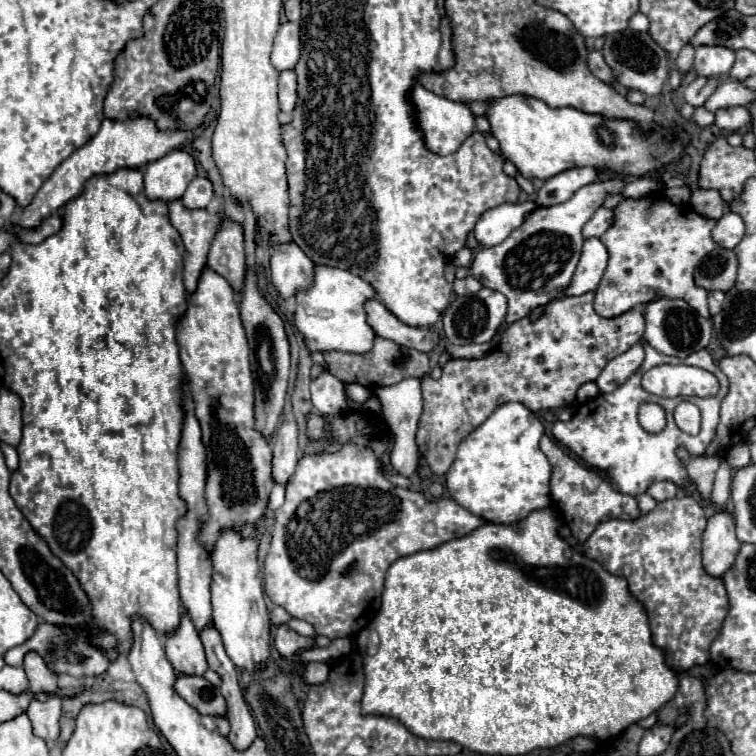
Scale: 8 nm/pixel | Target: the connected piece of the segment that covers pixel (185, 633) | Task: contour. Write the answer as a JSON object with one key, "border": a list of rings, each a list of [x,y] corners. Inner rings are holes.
{"border":[[[182,609],[180,625],[178,629],[166,633],[166,657],[176,669],[176,673],[186,673],[186,675],[204,675],[208,669],[206,657],[204,657],[204,647],[202,641],[190,625],[190,617],[186,617],[186,609]]]}

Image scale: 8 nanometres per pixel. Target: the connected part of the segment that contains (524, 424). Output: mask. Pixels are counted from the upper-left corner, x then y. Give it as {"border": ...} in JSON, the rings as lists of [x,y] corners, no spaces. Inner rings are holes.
{"border":[[[506,403],[498,407],[478,429],[474,429],[458,447],[456,461],[446,473],[446,489],[464,509],[482,517],[488,523],[516,523],[524,519],[534,509],[544,509],[550,505],[550,473],[552,465],[540,451],[540,437],[544,427],[540,419],[526,409],[522,403]]]}

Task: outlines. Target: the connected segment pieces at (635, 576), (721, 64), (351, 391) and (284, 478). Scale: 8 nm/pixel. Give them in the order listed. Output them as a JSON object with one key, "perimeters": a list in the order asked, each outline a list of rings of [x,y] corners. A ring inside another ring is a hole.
{"perimeters":[[[[682,495],[658,503],[650,513],[634,519],[598,523],[584,543],[584,555],[598,561],[612,575],[628,579],[630,593],[644,603],[652,641],[666,651],[670,667],[690,669],[708,663],[710,643],[728,615],[728,597],[722,581],[704,571],[700,537],[706,515],[694,497]]],[[[700,45],[696,47],[694,71],[702,77],[722,77],[734,65],[734,51],[724,45]]],[[[350,383],[348,387],[348,397],[358,401],[358,403],[364,403],[368,399],[368,387],[362,387],[358,383]]],[[[294,421],[282,423],[272,439],[272,479],[288,485],[298,463],[298,427]]]]}

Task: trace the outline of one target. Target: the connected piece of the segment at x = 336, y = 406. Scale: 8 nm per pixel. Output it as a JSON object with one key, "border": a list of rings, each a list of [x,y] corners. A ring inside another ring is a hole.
{"border":[[[324,371],[316,379],[312,379],[310,393],[312,393],[314,407],[326,417],[334,417],[334,413],[342,413],[348,409],[348,405],[344,401],[342,381],[338,381],[338,377],[334,377],[328,371]]]}

